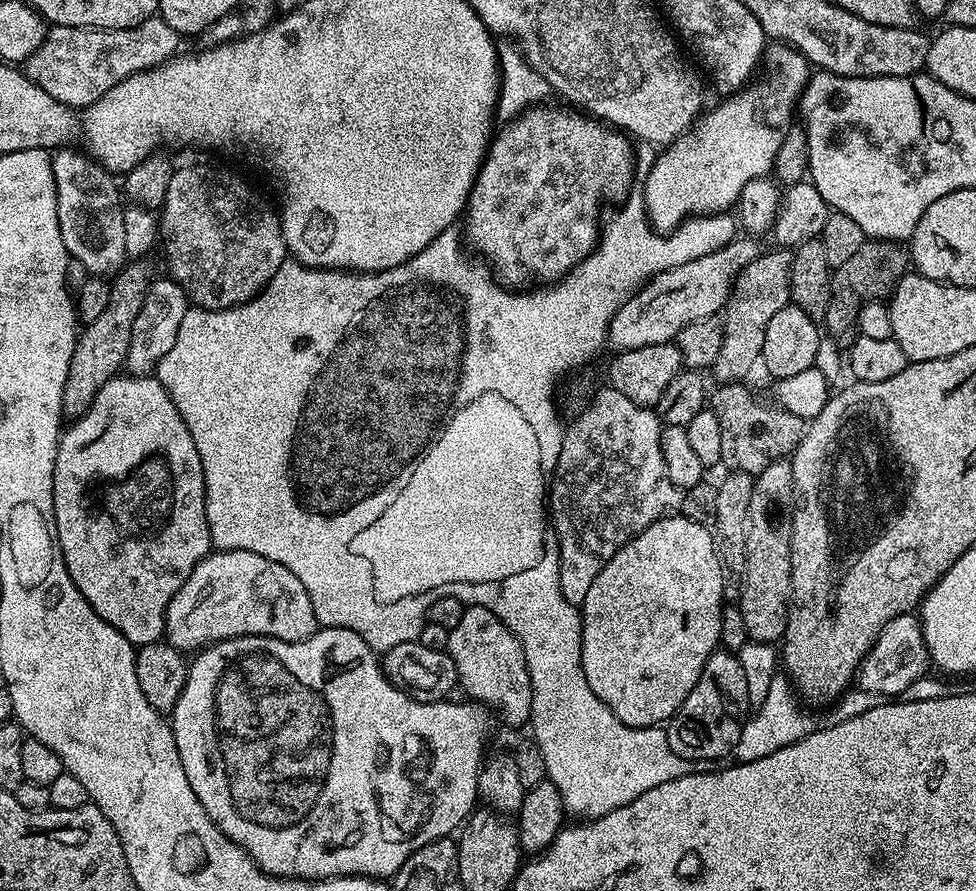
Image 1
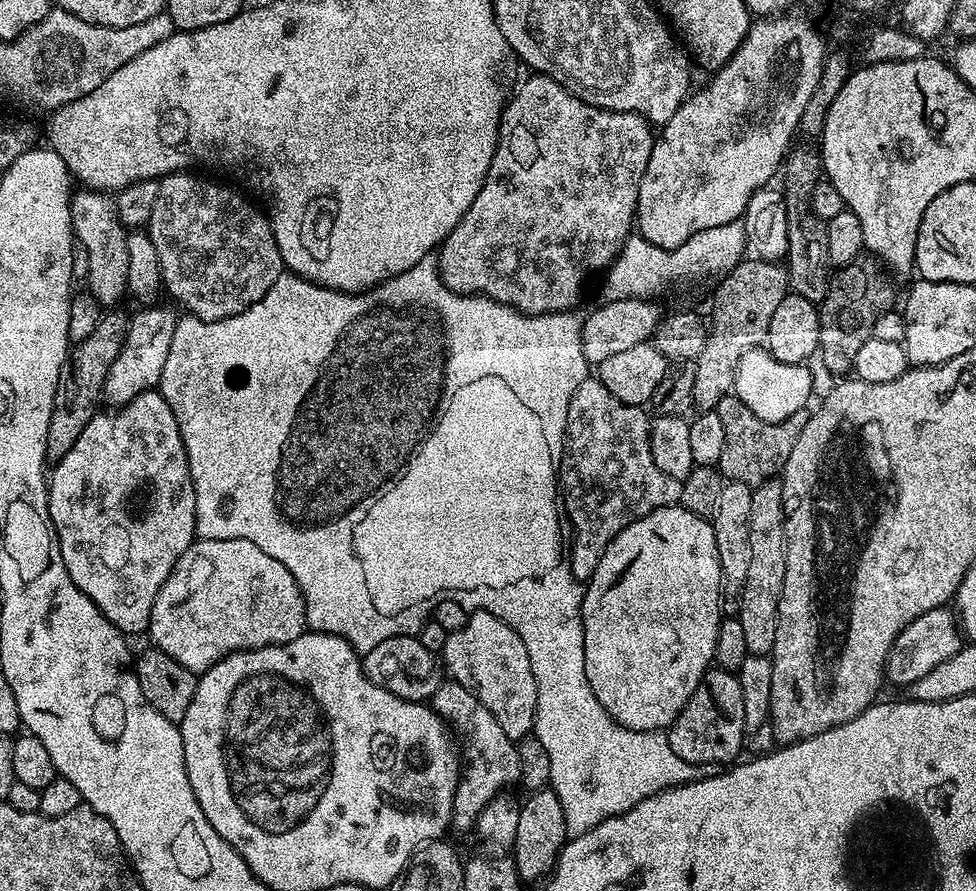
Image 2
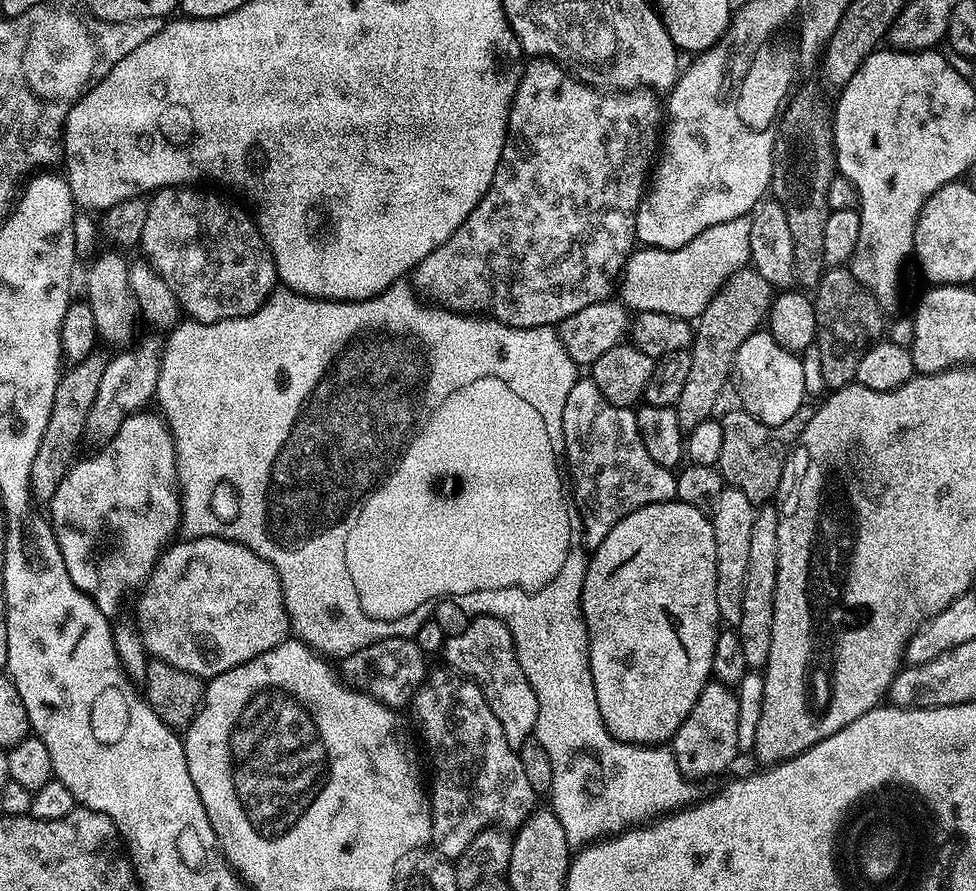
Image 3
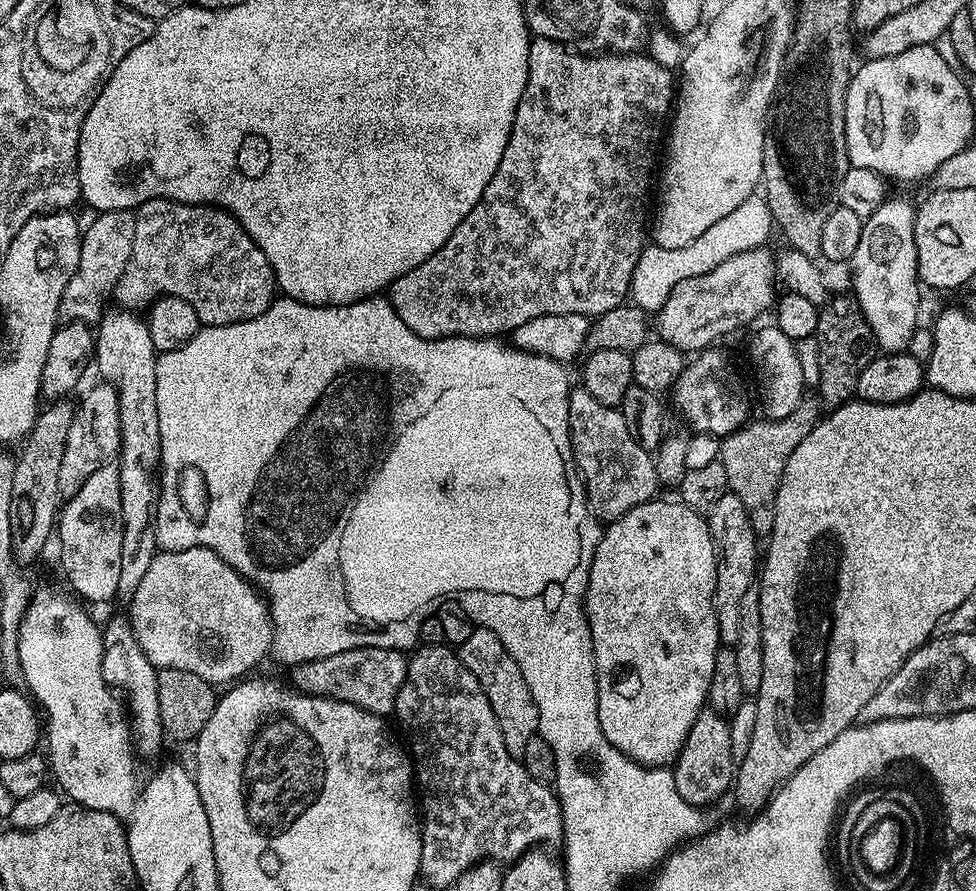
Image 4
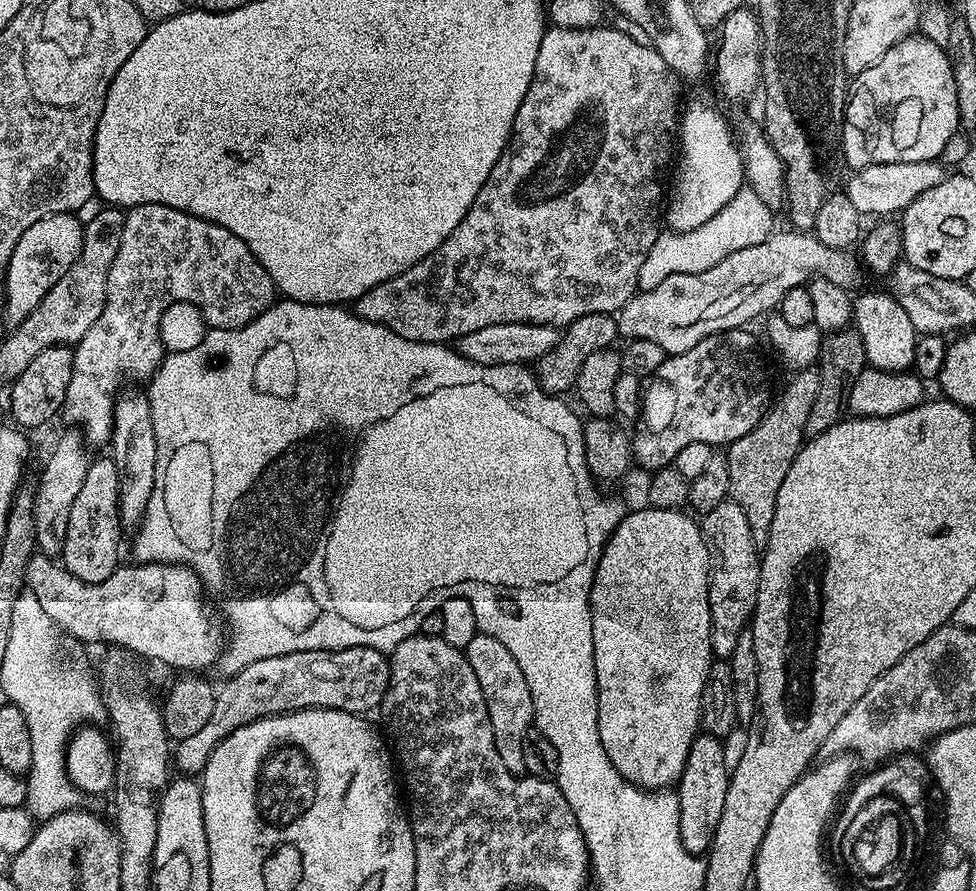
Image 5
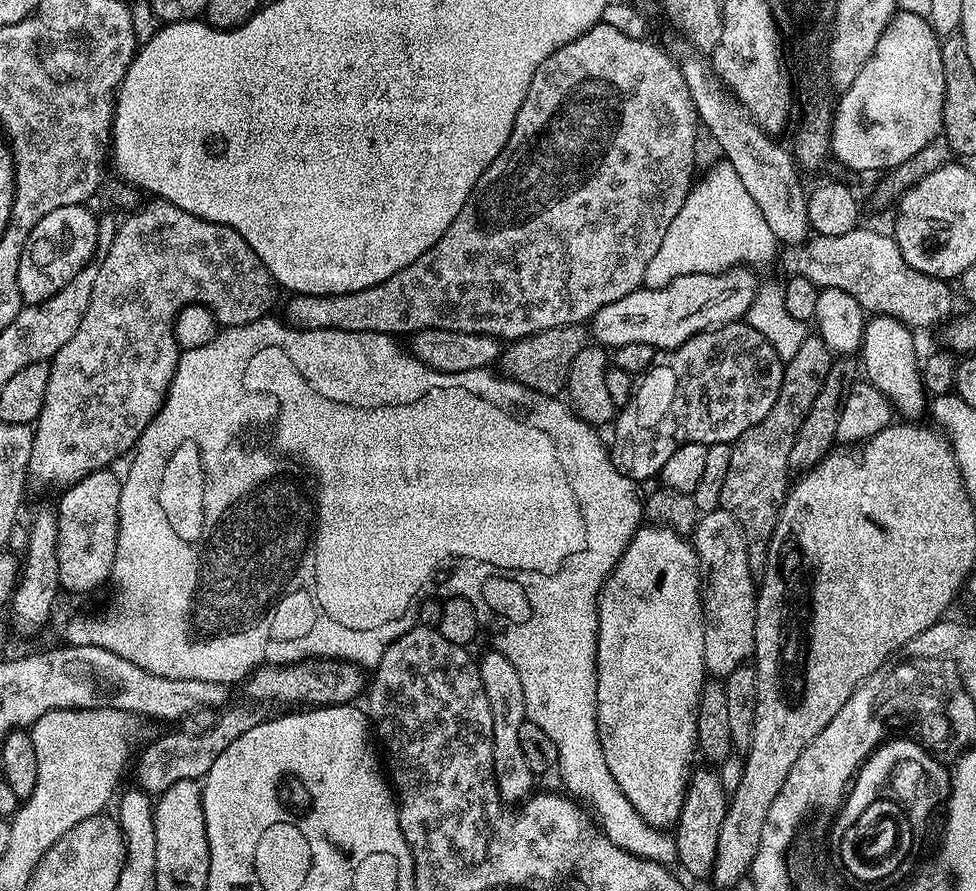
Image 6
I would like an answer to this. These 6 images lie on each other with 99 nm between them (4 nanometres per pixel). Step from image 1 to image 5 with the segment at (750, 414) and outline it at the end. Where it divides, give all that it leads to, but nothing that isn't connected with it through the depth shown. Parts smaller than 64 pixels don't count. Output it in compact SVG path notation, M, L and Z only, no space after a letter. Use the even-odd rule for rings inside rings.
M815 367L799 369L793 376L796 377L781 390L777 400L775 397L758 426L754 426L750 434L742 434L742 438L726 448L730 466L728 494L738 506L742 506L742 514L746 514L746 522L750 522L752 537L758 546L768 543L768 531L774 522L778 486L782 486L786 470L790 470L794 458L806 443L806 418L814 407L814 398L818 398L820 373Z

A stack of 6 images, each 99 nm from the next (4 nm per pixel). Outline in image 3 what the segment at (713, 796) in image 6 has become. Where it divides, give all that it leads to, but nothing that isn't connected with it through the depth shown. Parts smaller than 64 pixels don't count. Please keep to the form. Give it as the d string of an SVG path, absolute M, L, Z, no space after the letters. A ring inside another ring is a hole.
M708 683L702 694L698 694L694 710L690 710L672 736L670 749L676 756L678 770L693 782L726 771L738 759L738 698L735 691L725 684Z

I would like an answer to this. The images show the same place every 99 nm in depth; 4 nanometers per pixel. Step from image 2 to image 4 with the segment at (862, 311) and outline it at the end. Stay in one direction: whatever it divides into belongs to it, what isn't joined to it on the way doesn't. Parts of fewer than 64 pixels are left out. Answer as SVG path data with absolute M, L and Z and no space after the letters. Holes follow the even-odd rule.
M833 295L820 308L816 327L818 342L818 395L829 409L841 408L856 396L858 377L878 354L876 339L851 295Z

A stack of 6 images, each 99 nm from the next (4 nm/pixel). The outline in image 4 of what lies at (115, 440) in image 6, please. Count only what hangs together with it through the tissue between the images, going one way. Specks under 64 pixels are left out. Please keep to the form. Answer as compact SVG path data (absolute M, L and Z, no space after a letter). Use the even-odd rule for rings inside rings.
M157 198L140 205L136 212L134 250L130 250L130 262L126 262L126 270L116 282L114 296L120 299L119 307L129 310L147 309L157 296L177 296L193 302L208 300L209 321L237 324L262 314L272 305L277 292L276 274L266 254L227 208Z

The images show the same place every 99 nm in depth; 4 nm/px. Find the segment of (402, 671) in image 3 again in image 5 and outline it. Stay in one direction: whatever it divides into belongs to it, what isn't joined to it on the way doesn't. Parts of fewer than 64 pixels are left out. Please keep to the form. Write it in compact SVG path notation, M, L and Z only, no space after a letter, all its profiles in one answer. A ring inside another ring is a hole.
M362 646L342 650L298 650L294 654L278 654L274 658L250 662L250 666L227 677L223 683L216 694L214 714L210 714L206 726L202 726L198 734L175 745L174 764L184 771L181 773L203 773L210 754L214 754L226 737L234 734L234 730L267 716L307 708L375 713L390 686L390 660L385 653Z

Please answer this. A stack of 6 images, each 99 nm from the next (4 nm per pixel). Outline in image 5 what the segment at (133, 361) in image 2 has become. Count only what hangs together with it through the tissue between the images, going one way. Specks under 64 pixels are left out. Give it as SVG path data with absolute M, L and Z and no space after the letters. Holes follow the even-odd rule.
M79 431L66 433L53 446L40 476L40 485L34 488L36 546L46 556L56 558L64 551L66 529L70 527L70 510L74 507L74 498L78 498L78 490L82 490L82 482L86 482L86 470L90 463L90 456L84 453L84 448L86 441Z

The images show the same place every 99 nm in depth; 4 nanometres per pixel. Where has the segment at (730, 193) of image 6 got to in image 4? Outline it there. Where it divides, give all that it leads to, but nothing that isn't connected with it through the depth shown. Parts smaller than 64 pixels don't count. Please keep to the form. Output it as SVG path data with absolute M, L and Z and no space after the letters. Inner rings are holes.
M753 194L738 206L726 218L714 222L702 238L698 238L690 246L682 246L678 250L666 250L655 246L645 247L644 253L638 258L638 266L634 266L634 278L630 300L635 307L643 308L645 312L654 314L666 302L666 298L686 278L698 278L700 274L706 274L733 256L749 252L752 248L762 248L769 243L768 235L774 232L774 221L770 214L770 206L763 195Z

